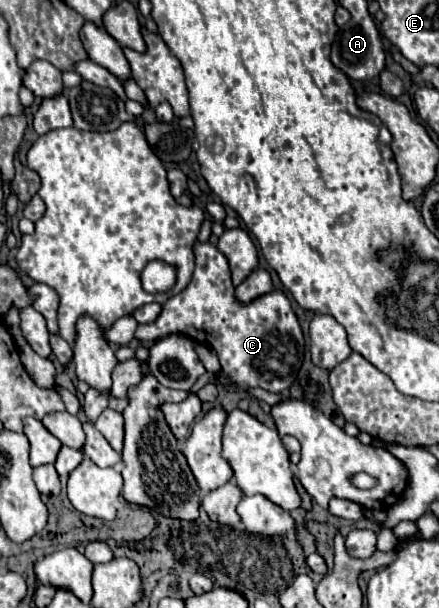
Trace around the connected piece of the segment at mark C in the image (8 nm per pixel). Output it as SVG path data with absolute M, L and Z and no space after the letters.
M195 243L195 271L185 291L163 303L163 311L155 323L139 325L135 339L155 341L171 333L181 333L197 343L215 349L221 369L245 387L261 387L281 393L293 385L303 365L303 331L291 309L289 299L281 291L271 291L249 305L235 299L235 287L225 255L211 243Z

